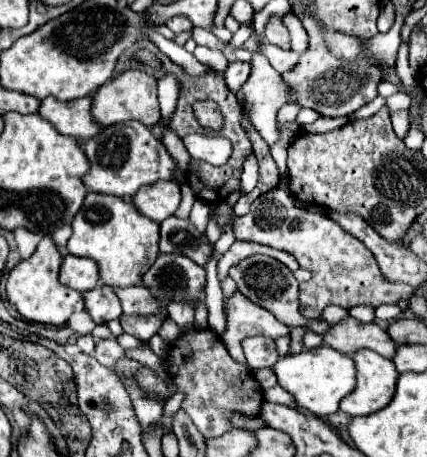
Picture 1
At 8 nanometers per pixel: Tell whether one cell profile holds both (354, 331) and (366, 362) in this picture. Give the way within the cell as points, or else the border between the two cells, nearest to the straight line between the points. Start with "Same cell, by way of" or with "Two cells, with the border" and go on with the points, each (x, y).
Two cells, with the border (352, 356), (353, 353), (361, 349), (370, 349), (387, 359), (393, 360)

